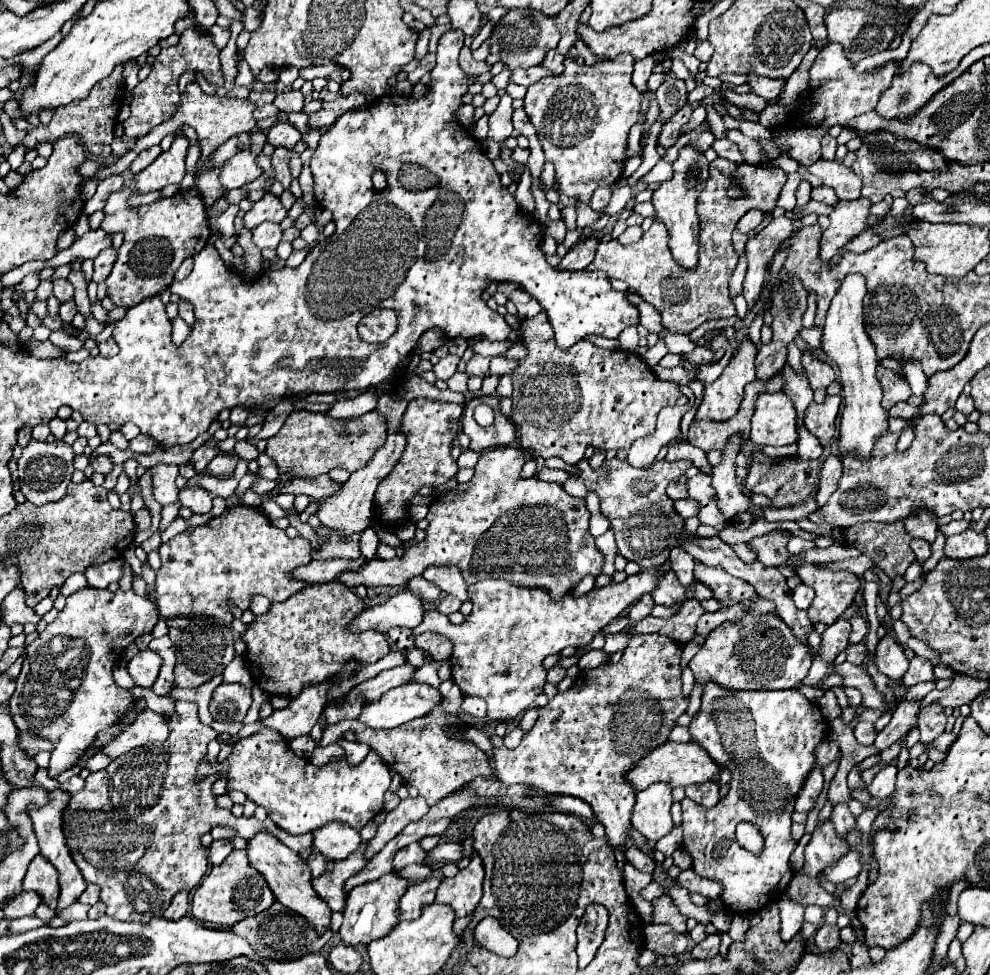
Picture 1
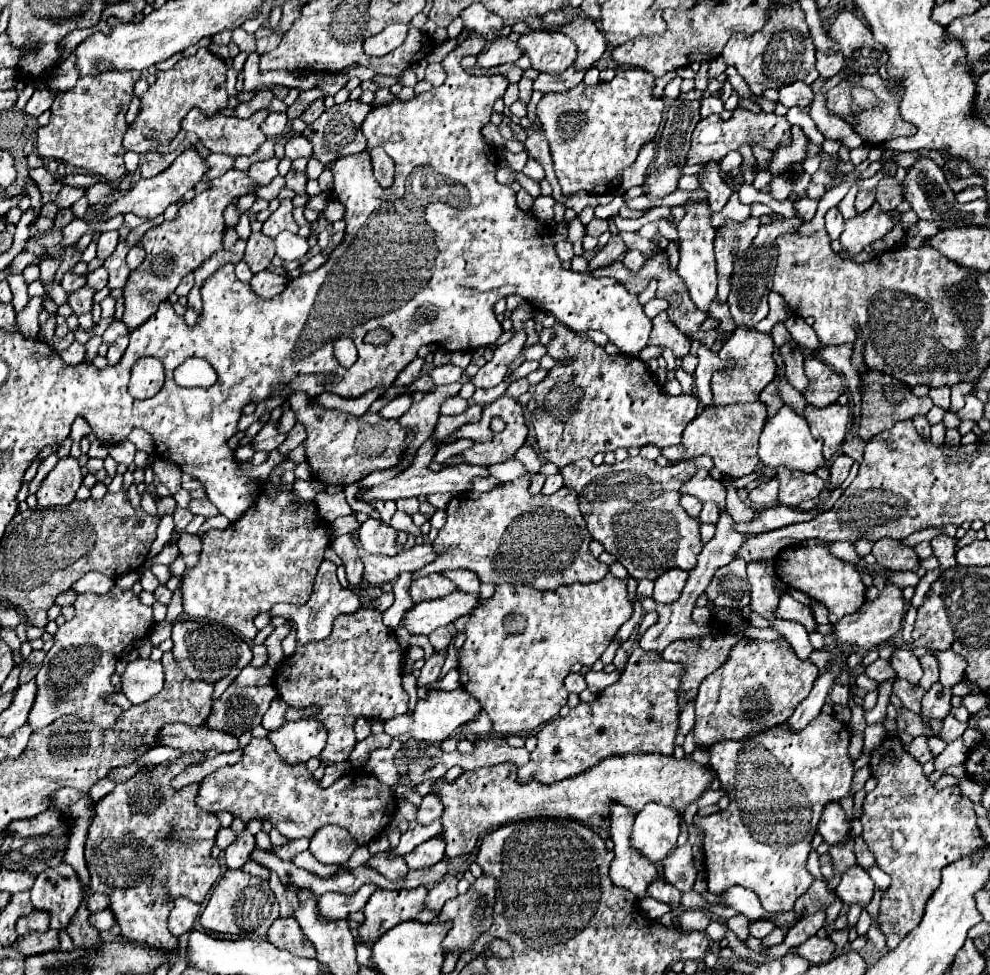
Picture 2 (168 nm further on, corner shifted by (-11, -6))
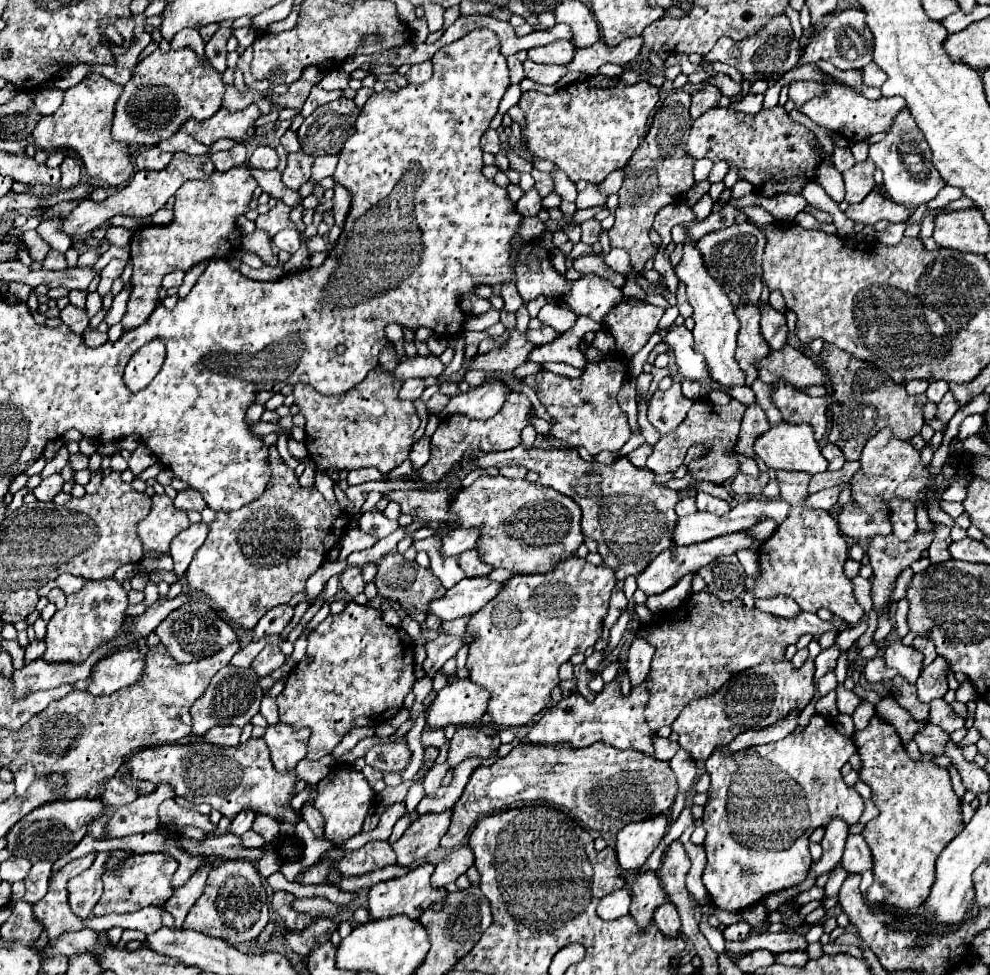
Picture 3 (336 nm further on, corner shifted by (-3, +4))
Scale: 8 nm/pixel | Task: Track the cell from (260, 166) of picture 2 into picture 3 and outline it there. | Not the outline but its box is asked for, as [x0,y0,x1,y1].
[249,145,279,169]

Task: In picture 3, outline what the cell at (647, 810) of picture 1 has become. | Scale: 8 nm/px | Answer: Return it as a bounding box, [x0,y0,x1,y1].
[617,815,667,871]

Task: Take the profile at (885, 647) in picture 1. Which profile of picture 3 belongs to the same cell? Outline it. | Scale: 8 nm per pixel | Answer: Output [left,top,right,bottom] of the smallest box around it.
[885,641,923,685]

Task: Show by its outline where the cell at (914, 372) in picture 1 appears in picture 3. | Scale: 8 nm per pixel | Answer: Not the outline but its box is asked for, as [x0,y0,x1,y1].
[927,381,949,403]

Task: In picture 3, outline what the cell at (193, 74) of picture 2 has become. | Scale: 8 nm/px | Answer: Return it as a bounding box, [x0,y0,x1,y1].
[113,49,224,145]

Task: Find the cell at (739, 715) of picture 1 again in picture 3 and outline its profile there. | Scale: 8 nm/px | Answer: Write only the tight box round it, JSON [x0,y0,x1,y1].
[703,715,863,911]

